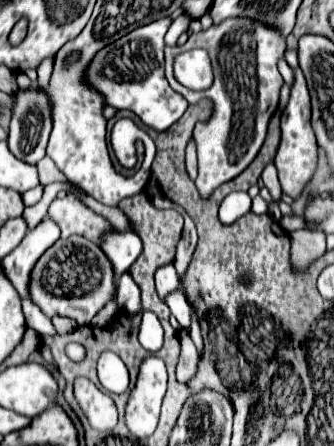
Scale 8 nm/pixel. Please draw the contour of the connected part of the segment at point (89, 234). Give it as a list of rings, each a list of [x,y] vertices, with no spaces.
[[[70,193],[64,199],[54,199],[48,209],[48,215],[60,225],[62,239],[68,239],[70,235],[82,235],[98,243],[98,235],[102,235],[106,227],[112,227],[104,217],[96,215]]]

